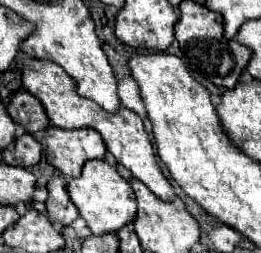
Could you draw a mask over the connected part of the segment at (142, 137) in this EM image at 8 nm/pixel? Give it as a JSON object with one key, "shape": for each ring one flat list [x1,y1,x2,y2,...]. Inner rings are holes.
{"shape":[[23,57,17,61,17,67,23,73,23,87,43,103,43,107,45,107,45,111,47,111,47,115,55,127,61,127,61,129,91,127,91,129,99,131,107,149,117,159,117,163,123,165,125,169,129,169,135,179,143,181,151,189,151,193,155,193,161,201,177,199,171,183,165,179,165,175,161,173,161,169,157,165,153,145,151,145,149,135,143,127,143,121,137,113,133,113,125,107,119,107,119,111,115,111,115,113,103,111,95,101,81,97,75,89,75,81,71,81,71,77,65,73,65,69,53,61]]}

